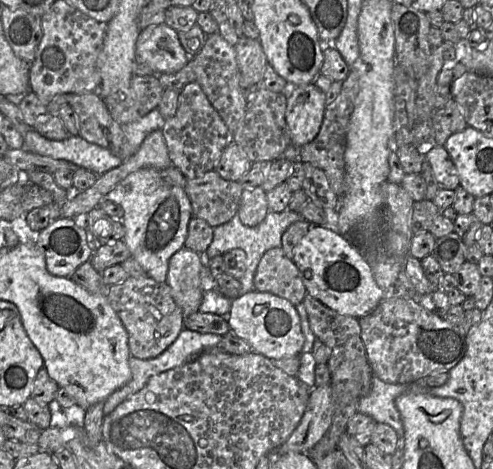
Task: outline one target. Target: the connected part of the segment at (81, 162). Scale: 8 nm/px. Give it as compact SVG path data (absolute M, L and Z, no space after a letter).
M29 130L23 137L22 150L54 159L63 159L88 169L96 175L120 166L123 161L108 149L88 142L81 136L69 135L56 141L45 138L36 130Z

